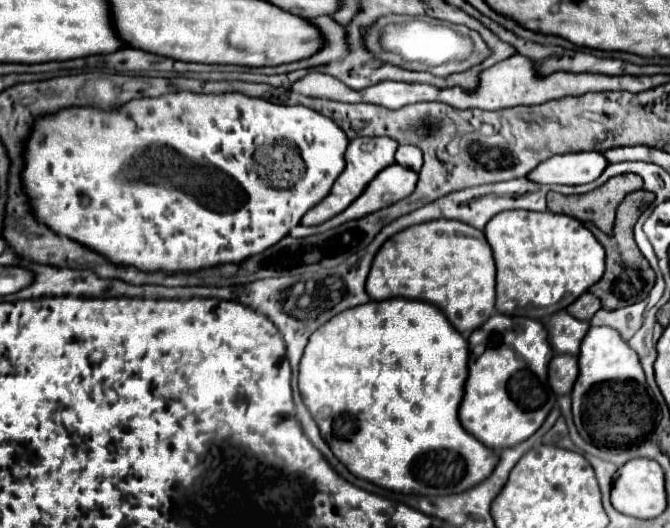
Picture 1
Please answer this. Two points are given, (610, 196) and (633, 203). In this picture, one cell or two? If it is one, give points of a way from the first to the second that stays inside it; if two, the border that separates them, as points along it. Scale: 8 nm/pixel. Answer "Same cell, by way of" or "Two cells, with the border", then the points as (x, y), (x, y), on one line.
Two cells, with the border (614, 226), (616, 212), (623, 199), (629, 193), (634, 193), (644, 188)

